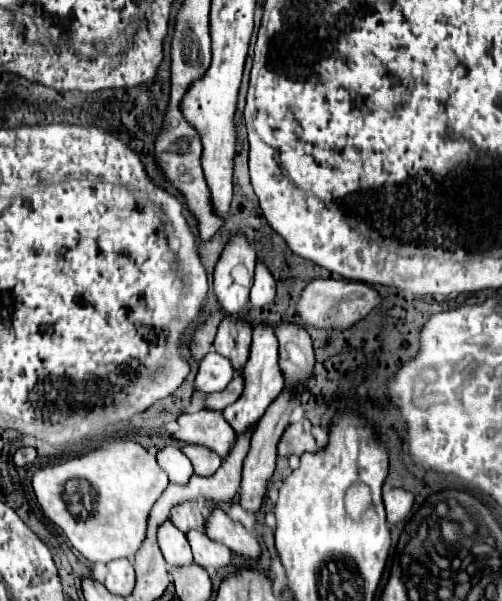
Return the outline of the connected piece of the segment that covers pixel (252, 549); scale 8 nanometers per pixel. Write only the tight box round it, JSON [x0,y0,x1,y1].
[206,509,260,563]

